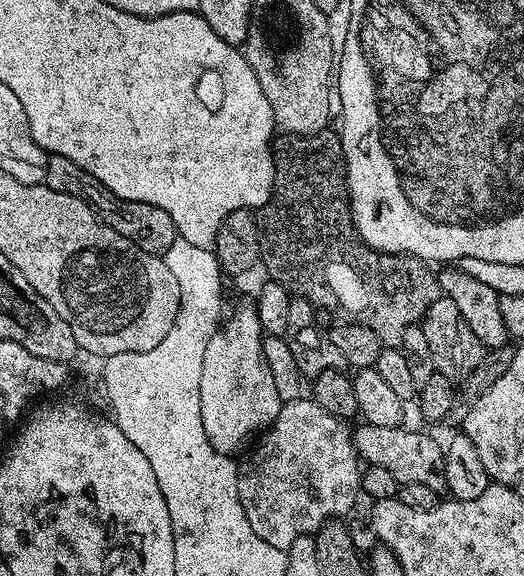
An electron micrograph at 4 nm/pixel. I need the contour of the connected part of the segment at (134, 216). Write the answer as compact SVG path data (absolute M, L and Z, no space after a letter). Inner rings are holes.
M53 153L48 156L45 179L42 184L47 185L53 191L61 191L61 195L73 195L81 199L93 212L98 213L99 220L113 227L117 235L125 235L125 239L141 247L141 251L152 255L163 255L169 247L173 247L177 234L173 219L166 211L161 211L161 207L153 207L153 203L141 203L113 195L113 191L109 191L105 183L93 179L89 171L77 167L77 163L73 163L73 159L65 159L65 155Z

